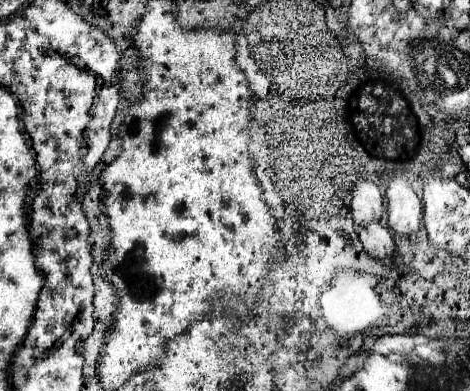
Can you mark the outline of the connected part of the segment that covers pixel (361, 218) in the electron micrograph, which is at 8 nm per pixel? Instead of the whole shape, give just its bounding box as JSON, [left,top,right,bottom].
[351,180,383,224]

